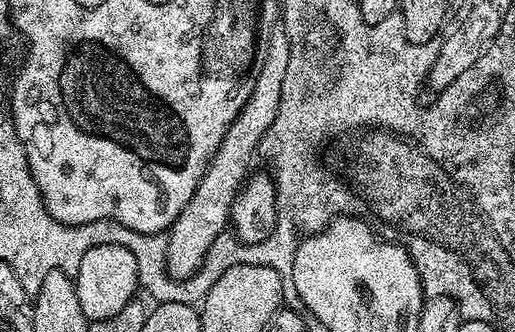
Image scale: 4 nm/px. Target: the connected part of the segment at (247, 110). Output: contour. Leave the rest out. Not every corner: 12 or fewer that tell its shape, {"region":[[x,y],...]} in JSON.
{"region":[[274,28],[247,104],[167,231],[170,278],[202,269],[230,225],[283,96],[289,34]]}

